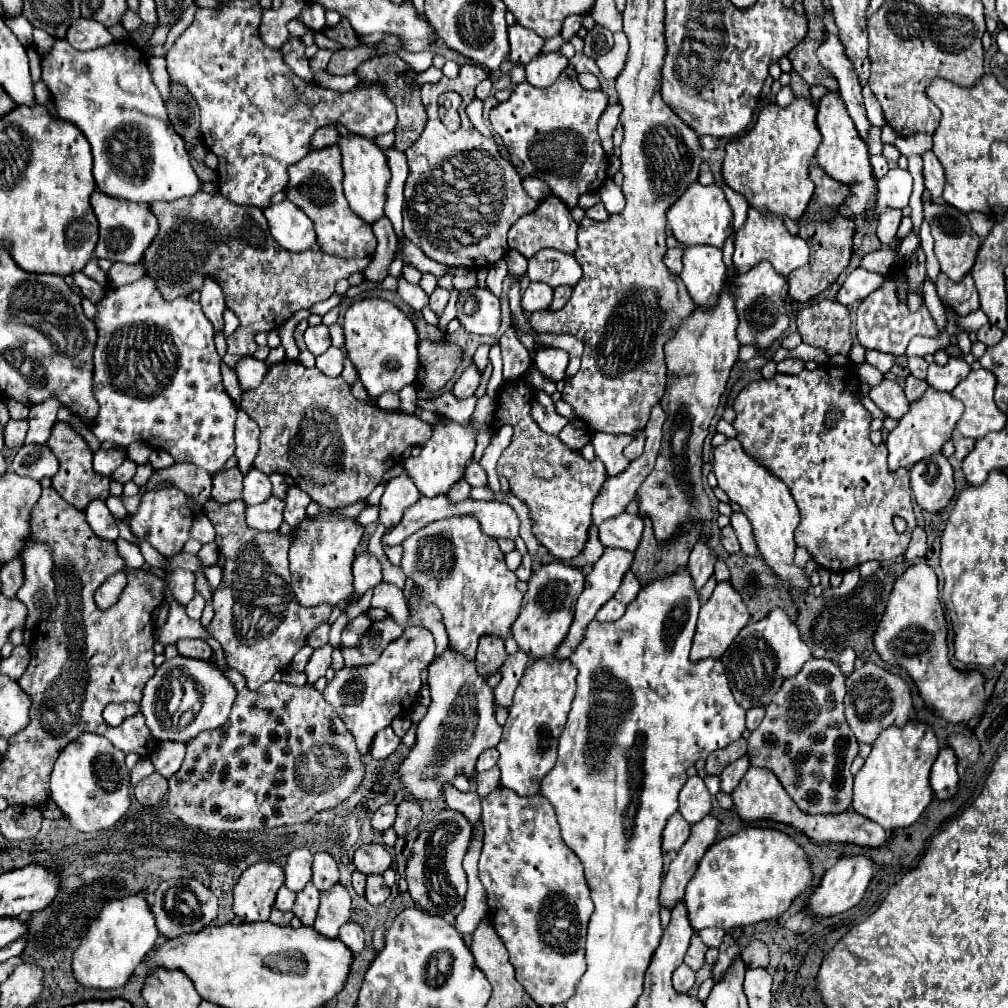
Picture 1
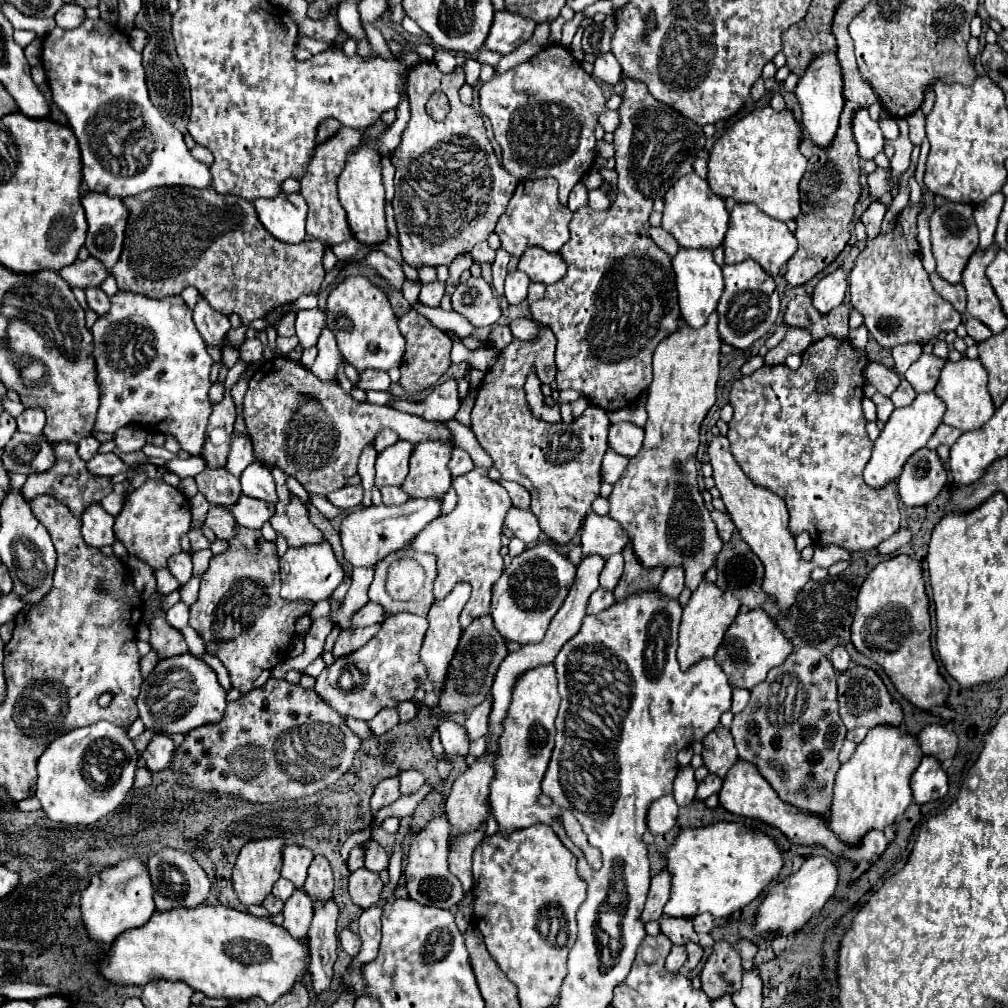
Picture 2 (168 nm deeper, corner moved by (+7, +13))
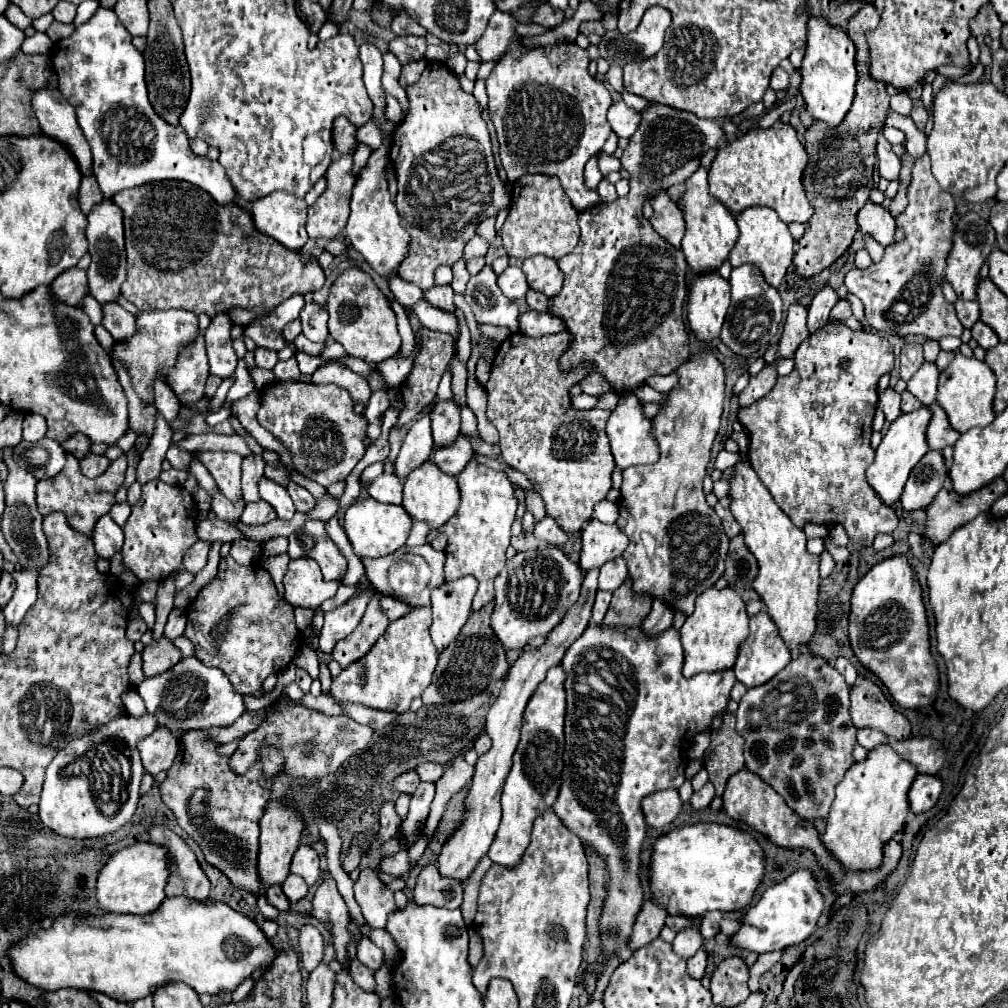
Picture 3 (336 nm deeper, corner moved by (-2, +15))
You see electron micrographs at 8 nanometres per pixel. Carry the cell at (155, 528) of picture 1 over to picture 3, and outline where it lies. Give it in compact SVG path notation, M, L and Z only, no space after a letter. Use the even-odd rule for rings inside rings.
M151 480L143 486L139 502L133 506L133 512L123 526L125 544L121 548L123 562L131 568L141 582L157 580L163 582L173 570L181 566L183 554L199 542L195 532L197 528L197 506L193 496L181 486L169 486L161 480Z

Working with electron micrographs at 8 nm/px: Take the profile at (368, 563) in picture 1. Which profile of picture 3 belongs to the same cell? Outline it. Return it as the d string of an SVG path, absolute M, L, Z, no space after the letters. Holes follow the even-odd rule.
M363 498L347 508L343 528L353 546L353 552L363 560L363 558L381 558L403 548L409 538L413 522L415 520L405 512L403 506L381 504L373 498Z

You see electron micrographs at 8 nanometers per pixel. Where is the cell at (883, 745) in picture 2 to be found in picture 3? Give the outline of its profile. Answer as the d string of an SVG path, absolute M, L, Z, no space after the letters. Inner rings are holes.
M879 744L867 752L867 758L855 762L845 778L837 784L827 828L823 834L825 846L839 856L849 870L871 870L881 864L883 844L893 838L905 824L909 814L909 788L917 776L917 768L905 762L889 744Z

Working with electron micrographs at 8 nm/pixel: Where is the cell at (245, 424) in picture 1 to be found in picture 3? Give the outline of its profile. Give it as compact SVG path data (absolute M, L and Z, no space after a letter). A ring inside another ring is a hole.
M249 454L243 458L243 498L245 502L257 502L259 492L257 492L257 480L263 476L265 462L259 454Z

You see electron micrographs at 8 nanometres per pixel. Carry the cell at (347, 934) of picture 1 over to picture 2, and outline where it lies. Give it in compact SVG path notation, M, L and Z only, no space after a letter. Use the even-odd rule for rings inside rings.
M344 928L344 930L340 932L340 944L342 944L342 948L344 948L344 952L346 952L348 956L356 956L358 950L360 950L360 946L362 946L362 940L360 940L358 934L354 934L352 930Z

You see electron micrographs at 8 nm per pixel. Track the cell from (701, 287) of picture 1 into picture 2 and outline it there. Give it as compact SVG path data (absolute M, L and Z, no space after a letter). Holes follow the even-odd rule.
M680 248L678 254L672 258L672 266L676 272L680 318L692 328L702 328L706 324L708 316L716 310L716 304L718 304L720 294L724 290L722 270L714 262L712 252L708 252L708 250L684 250L684 248Z

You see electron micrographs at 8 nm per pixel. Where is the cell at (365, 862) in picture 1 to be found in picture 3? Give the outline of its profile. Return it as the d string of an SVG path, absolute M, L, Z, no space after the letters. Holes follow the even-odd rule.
M399 850L397 854L383 856L377 868L379 868L381 872L393 874L393 876L397 876L397 878L405 876L405 874L409 872L409 856L407 856L407 850Z

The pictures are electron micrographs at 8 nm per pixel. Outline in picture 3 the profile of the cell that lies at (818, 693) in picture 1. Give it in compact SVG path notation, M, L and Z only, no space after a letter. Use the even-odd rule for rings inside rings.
M799 654L787 664L769 684L747 690L739 702L737 732L745 738L745 764L751 772L759 774L771 784L805 820L827 818L829 808L835 800L835 786L853 764L853 746L857 728L849 716L849 686L845 678L825 658L815 654Z

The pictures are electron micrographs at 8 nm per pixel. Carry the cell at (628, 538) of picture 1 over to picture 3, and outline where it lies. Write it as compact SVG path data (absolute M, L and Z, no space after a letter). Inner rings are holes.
M593 518L583 530L581 562L583 570L601 568L605 562L621 556L629 544L629 538L617 528L617 524L603 524Z

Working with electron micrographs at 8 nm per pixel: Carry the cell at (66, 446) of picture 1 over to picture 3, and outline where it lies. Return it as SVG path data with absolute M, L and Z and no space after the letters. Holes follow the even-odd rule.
M67 454L65 468L57 476L53 476L53 480L39 480L37 482L37 508L41 510L43 516L51 514L55 510L65 512L67 520L73 528L77 528L79 532L85 532L87 536L91 536L93 524L101 516L105 516L111 510L111 506L115 504L115 492L123 484L125 468L127 468L127 458L121 456L99 478L91 480L91 478L83 476L79 460L73 454Z

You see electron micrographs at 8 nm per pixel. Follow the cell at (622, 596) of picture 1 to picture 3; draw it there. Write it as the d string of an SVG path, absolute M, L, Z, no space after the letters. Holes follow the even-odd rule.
M623 558L611 560L601 566L601 576L599 576L599 588L601 590L617 590L627 578L627 564Z

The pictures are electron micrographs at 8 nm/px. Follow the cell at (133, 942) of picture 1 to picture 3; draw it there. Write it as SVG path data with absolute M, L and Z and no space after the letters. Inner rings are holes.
M137 842L111 856L97 878L97 900L107 914L145 916L155 912L165 900L165 880L169 876L169 854L151 842Z

